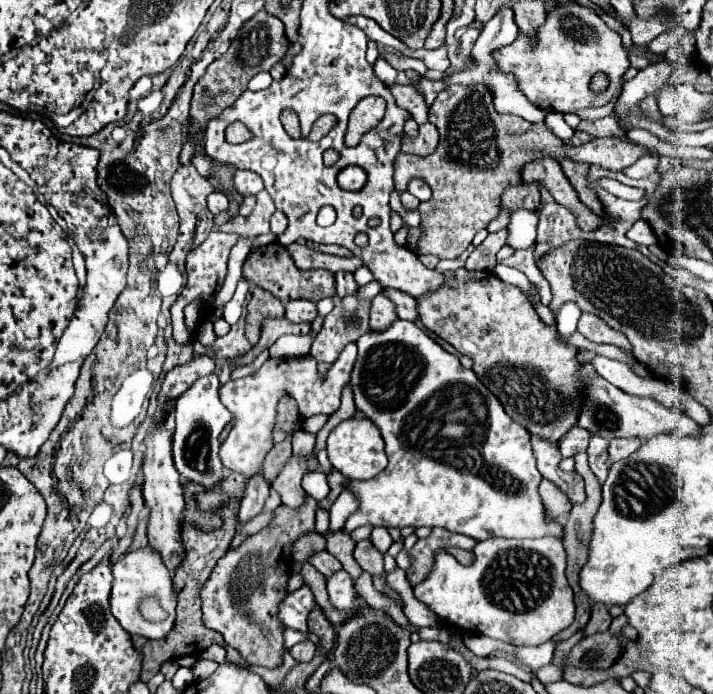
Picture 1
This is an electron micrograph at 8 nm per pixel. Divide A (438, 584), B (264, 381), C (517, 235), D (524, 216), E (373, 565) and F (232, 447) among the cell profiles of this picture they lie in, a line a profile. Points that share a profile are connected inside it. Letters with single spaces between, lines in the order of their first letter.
A
B F
C D
E

